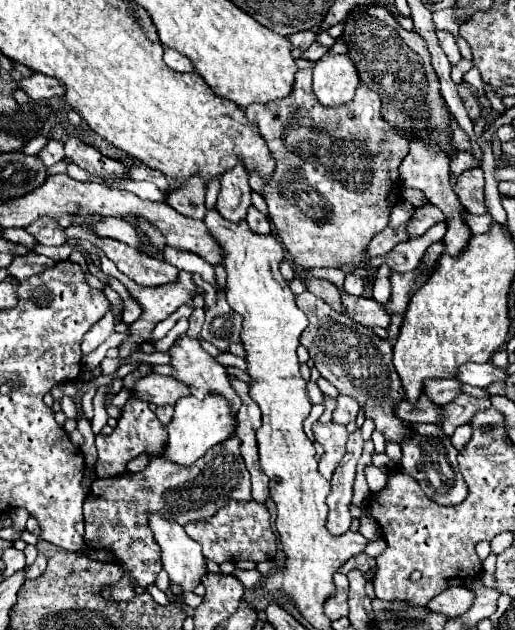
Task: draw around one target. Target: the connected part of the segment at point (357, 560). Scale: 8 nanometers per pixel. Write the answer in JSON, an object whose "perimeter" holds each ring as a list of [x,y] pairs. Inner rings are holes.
{"perimeter":[[[359,553],[359,555],[355,555],[355,557],[351,557],[349,561],[345,561],[343,565],[341,565],[341,569],[339,569],[339,573],[343,573],[343,575],[347,575],[347,571],[351,571],[351,569],[359,569],[359,571],[363,571],[363,573],[367,573],[367,571],[371,571],[371,569],[375,569],[375,559],[371,559],[367,553]]]}

